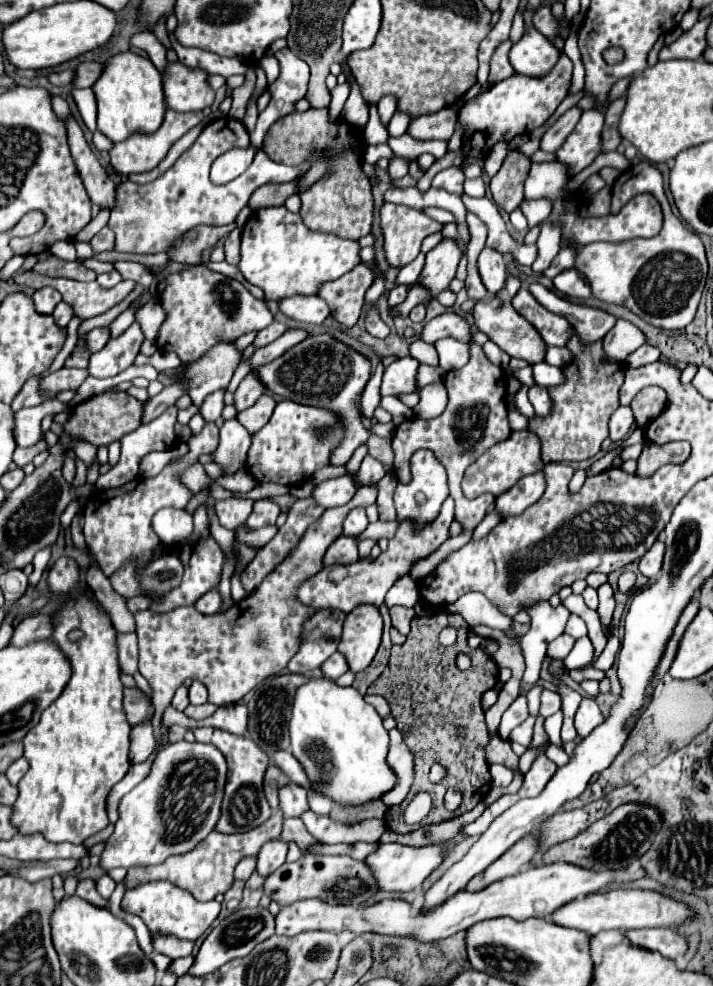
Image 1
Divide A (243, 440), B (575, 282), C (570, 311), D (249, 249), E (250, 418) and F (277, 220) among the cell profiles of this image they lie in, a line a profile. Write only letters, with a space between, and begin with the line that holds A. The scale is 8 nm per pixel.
A
B
C
D F
E

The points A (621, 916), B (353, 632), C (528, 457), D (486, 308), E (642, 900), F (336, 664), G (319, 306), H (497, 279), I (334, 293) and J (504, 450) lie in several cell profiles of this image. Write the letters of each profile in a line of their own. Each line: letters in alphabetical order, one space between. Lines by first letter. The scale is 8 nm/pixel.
A E
B
C J
D
F
G
H
I

